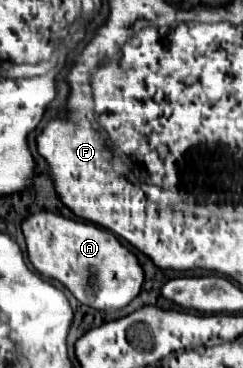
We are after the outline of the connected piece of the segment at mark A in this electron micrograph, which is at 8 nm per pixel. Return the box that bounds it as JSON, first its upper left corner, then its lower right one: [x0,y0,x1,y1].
[23,212,145,310]

